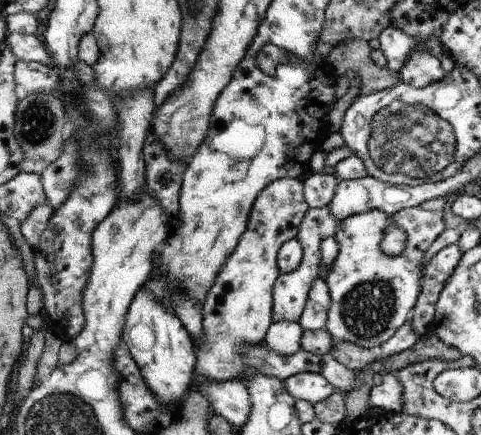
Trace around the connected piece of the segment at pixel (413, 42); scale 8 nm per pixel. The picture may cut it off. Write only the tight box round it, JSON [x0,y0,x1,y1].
[377,26,426,72]

